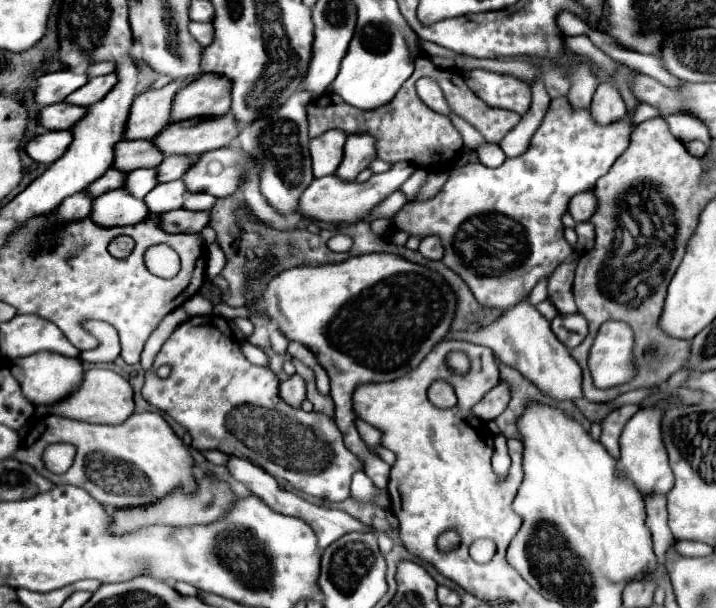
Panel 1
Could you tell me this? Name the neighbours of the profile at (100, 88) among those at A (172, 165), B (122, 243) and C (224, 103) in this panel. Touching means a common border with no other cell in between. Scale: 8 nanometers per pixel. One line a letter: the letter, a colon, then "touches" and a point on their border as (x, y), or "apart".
A: apart
B: apart
C: apart

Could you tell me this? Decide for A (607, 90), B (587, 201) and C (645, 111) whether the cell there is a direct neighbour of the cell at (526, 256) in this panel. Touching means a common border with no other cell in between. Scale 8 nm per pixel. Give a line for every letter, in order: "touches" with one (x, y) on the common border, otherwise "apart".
A: touches (604, 124)
B: touches (575, 195)
C: touches (630, 118)

